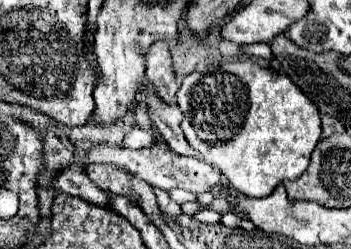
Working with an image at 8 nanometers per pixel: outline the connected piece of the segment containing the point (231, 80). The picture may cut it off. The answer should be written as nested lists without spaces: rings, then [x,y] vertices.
[[[250,60],[220,62],[204,72],[188,74],[178,90],[178,106],[184,112],[182,130],[188,142],[216,166],[238,192],[250,198],[264,198],[284,180],[302,176],[322,134],[322,120],[316,104],[310,102],[286,74],[272,72]]]

